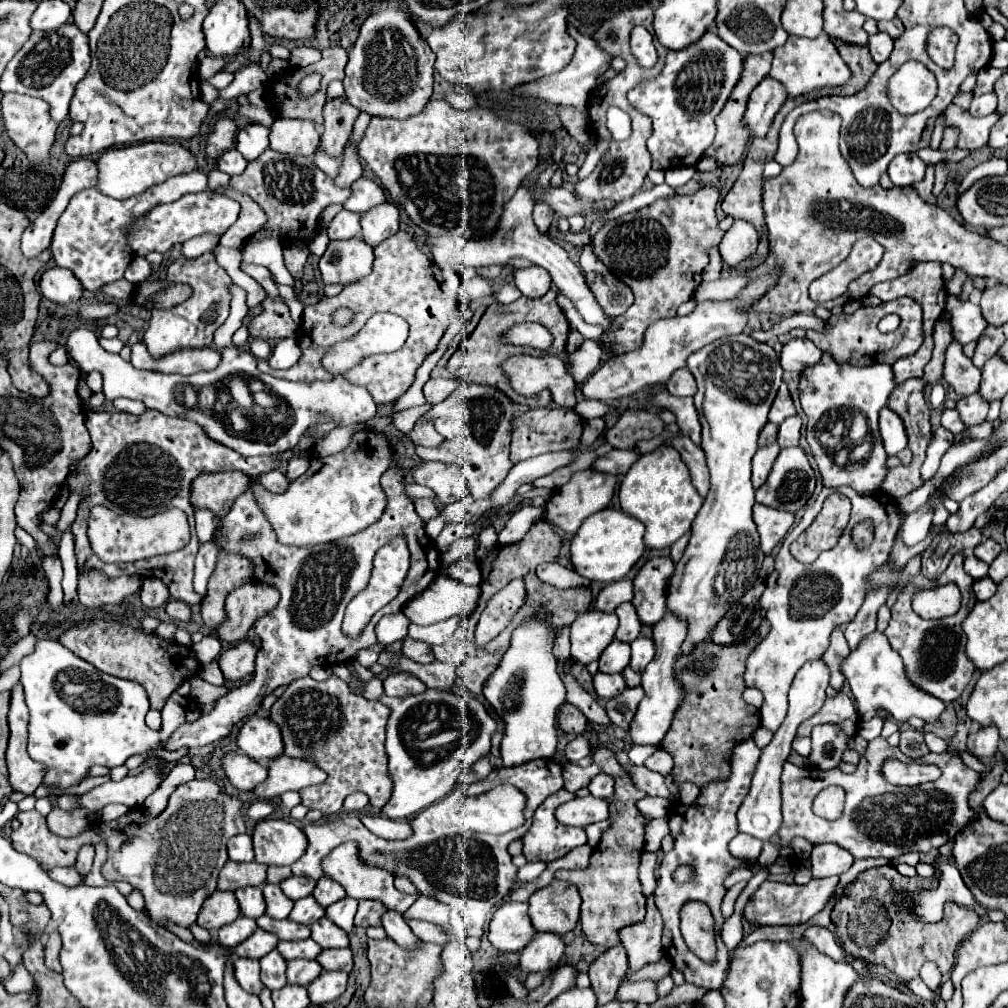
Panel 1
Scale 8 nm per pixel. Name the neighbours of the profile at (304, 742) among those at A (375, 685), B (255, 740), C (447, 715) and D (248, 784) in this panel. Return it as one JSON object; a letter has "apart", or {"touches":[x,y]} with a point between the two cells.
{"A":{"touches":[369,698]},"B":{"touches":[279,733]},"C":{"touches":[387,754]},"D":"apart"}

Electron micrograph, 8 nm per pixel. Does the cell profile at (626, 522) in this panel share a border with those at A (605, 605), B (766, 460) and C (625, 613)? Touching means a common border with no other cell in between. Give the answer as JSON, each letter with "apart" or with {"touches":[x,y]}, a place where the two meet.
{"A":{"touches":[615,580]},"B":"apart","C":"apart"}

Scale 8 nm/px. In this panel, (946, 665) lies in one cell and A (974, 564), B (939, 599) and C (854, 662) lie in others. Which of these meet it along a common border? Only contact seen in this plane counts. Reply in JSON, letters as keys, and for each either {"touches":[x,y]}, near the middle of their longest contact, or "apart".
{"A":{"touches":[965,570]},"B":{"touches":[931,588]},"C":{"touches":[906,671]}}

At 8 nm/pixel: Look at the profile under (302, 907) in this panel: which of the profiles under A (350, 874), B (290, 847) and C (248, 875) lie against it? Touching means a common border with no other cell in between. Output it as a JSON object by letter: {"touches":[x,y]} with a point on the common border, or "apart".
{"A":"apart","B":"apart","C":"apart"}

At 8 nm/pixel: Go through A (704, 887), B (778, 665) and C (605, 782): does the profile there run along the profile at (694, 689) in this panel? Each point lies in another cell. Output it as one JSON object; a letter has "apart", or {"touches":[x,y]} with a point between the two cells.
{"A":{"touches":[719,779]},"B":{"touches":[753,650]},"C":"apart"}

